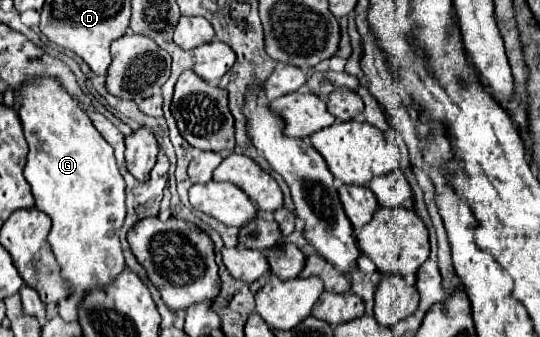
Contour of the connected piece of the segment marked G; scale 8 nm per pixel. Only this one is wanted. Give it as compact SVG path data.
M33 76L27 78L17 90L17 114L21 118L25 138L29 144L25 180L31 184L35 208L53 218L49 232L49 244L53 246L55 258L61 266L63 278L71 282L71 294L83 298L87 290L95 286L111 284L111 280L125 268L125 260L119 244L119 228L125 218L125 180L115 164L113 148L103 140L103 136L91 124L87 112L81 104L61 86L53 76Z

